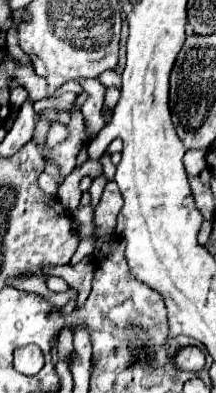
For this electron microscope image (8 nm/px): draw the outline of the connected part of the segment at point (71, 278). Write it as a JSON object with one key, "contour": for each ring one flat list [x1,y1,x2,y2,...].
{"contour":[[86,259,84,261,80,261,78,265,64,265,64,267,42,267,48,275,56,275,56,277,62,277,72,289,76,289,78,291,77,297,77,307,82,306,86,297,88,297,88,293,90,293,90,283,92,283,92,273,94,273,94,263,92,261,88,261,86,263]]}

